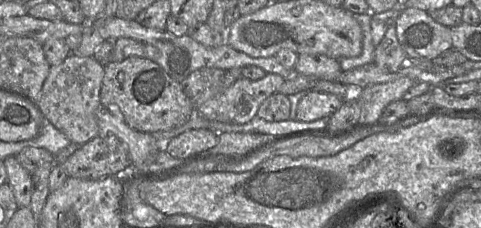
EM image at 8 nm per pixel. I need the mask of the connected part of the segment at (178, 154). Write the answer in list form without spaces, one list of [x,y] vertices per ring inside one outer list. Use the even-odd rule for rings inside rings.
[[[191,129],[172,138],[166,145],[166,151],[175,158],[186,159],[192,154],[213,148],[218,140],[218,133],[212,130]]]

